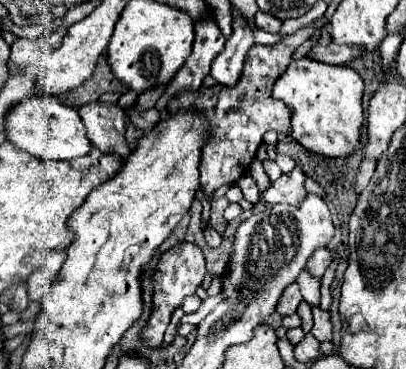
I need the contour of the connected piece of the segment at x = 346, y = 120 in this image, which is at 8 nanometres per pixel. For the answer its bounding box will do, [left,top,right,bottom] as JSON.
[274,56,364,156]

